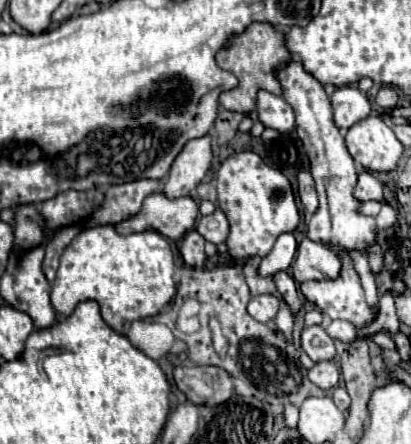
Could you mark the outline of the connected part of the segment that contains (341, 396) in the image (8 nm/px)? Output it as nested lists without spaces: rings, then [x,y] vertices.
[[[337,386],[337,388],[333,390],[333,396],[331,396],[331,398],[333,398],[333,402],[337,404],[337,408],[343,410],[343,412],[345,412],[345,410],[349,408],[349,404],[351,404],[349,394],[347,394],[347,390],[345,390],[343,386]]]

